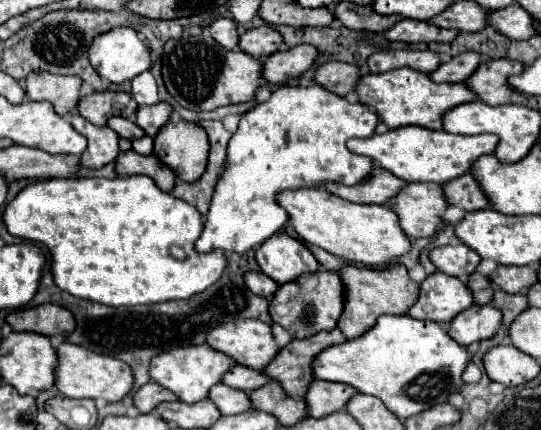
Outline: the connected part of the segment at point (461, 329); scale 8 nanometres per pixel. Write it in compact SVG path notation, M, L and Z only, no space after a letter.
M472 304L450 322L448 332L460 344L470 346L472 342L492 338L500 326L502 326L502 312L494 304L482 304L482 306Z

